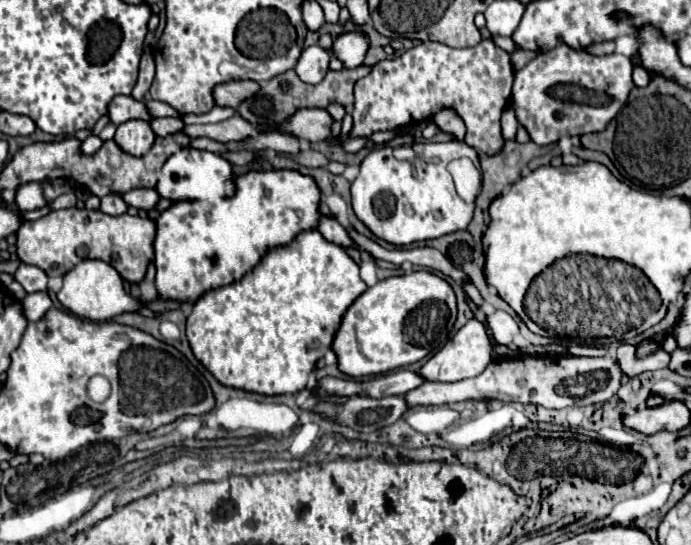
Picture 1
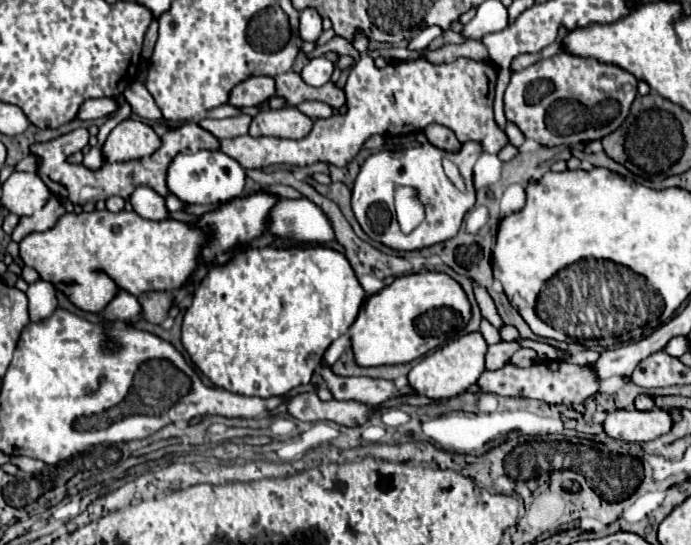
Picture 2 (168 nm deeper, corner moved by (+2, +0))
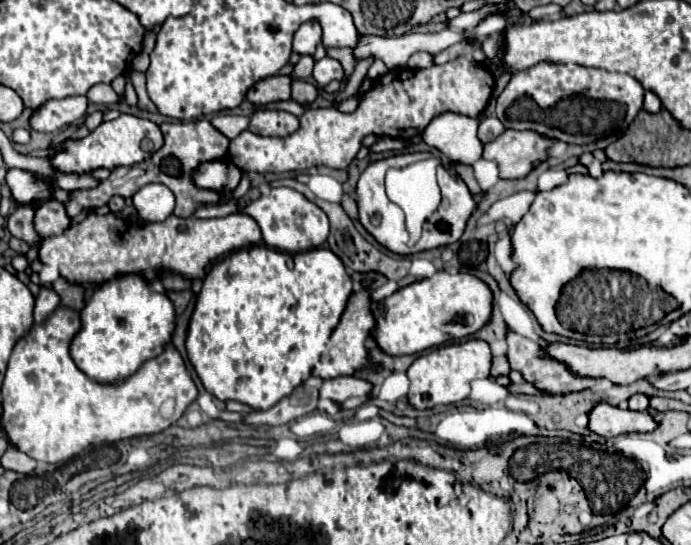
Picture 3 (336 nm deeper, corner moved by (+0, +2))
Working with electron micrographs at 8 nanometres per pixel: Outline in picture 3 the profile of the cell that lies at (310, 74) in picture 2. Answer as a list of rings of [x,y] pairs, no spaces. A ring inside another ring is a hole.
[[[324,57],[320,61],[314,63],[314,79],[320,87],[328,85],[330,81],[342,81],[344,79],[344,69],[340,65],[340,61],[336,59],[330,59],[330,57]]]

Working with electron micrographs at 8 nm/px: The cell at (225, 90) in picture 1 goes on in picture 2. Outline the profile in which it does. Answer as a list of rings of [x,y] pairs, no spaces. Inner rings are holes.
[[[248,77],[238,83],[228,97],[232,107],[254,107],[274,95],[274,79],[272,77]]]

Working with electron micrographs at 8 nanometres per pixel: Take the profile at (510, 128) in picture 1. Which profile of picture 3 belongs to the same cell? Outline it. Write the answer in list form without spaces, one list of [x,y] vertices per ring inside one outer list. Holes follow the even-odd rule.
[[[506,129],[494,141],[484,145],[482,157],[498,165],[502,179],[522,179],[538,163],[546,161],[558,139],[548,139],[536,131]]]

